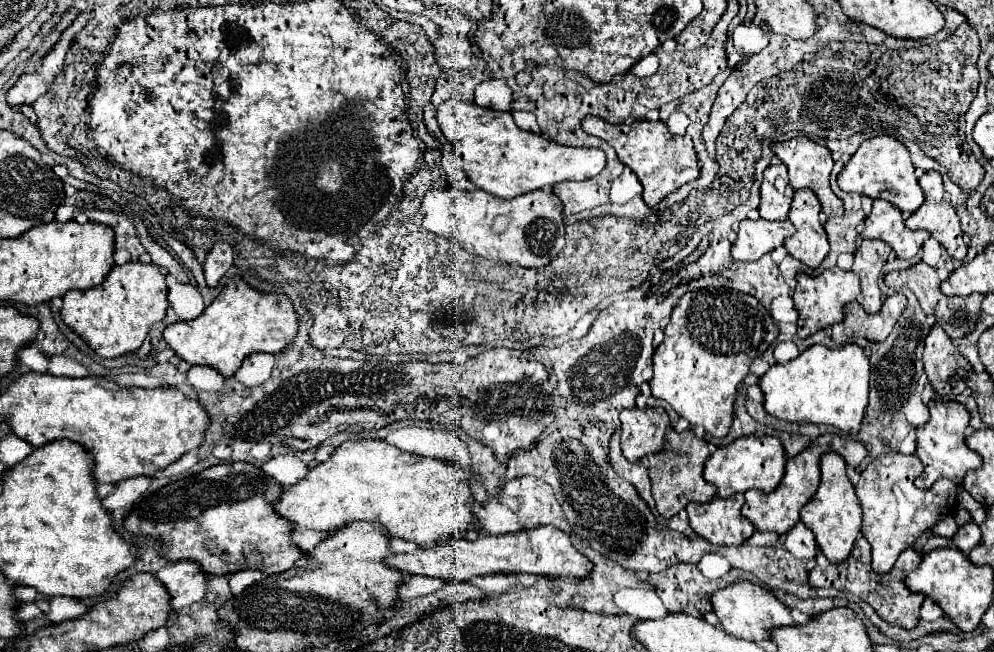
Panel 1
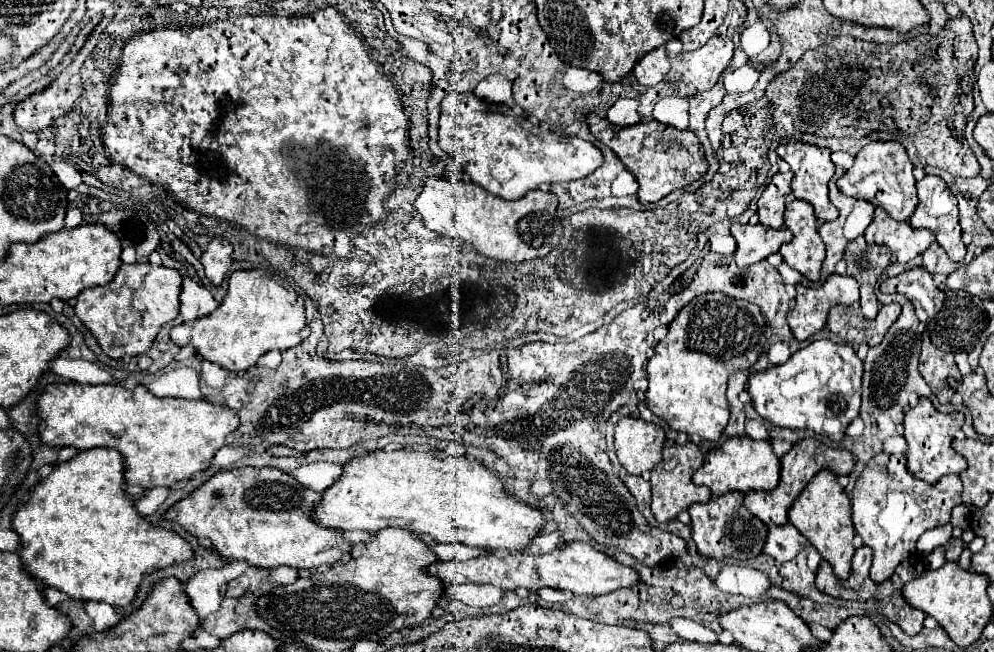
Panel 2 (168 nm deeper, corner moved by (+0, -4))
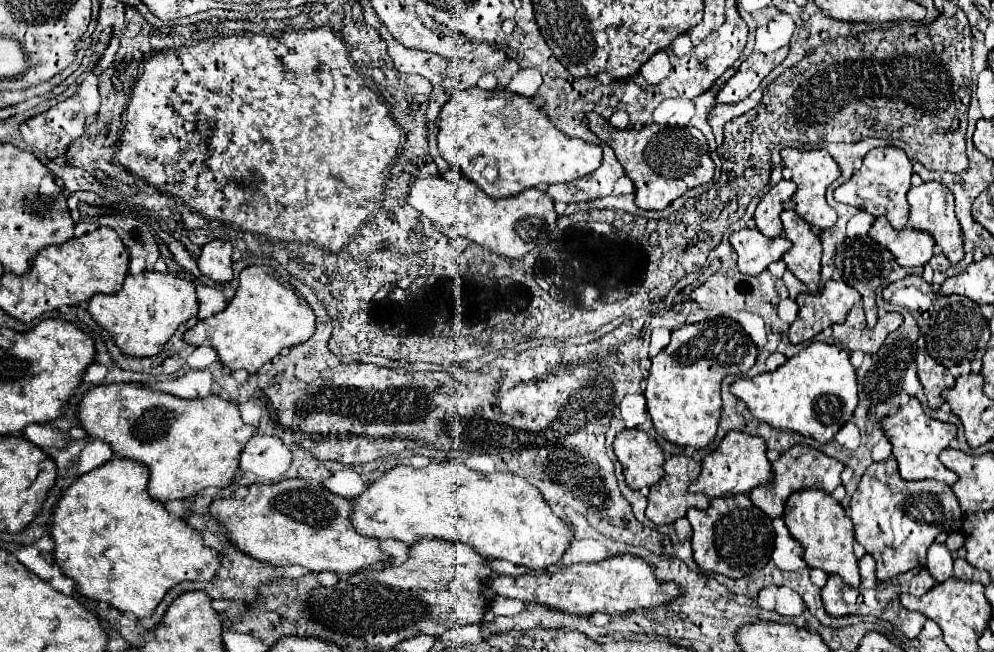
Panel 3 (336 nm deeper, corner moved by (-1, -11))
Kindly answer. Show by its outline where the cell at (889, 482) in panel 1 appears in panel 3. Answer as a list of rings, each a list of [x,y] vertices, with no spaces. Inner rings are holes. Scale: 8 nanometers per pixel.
[[[894,459],[872,463],[850,499],[850,519],[856,529],[856,541],[874,557],[876,577],[880,581],[924,567],[926,551],[936,535],[952,533],[958,517],[962,517],[962,509],[948,485],[936,483],[934,479],[904,481],[898,475]]]

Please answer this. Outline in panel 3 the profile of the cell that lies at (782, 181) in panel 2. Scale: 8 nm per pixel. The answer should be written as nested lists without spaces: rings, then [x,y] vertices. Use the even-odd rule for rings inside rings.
[[[782,179],[758,203],[756,213],[754,213],[754,221],[756,221],[756,227],[766,237],[780,237],[782,235],[780,213],[786,209],[786,205],[790,203],[794,193],[796,193],[796,183]]]

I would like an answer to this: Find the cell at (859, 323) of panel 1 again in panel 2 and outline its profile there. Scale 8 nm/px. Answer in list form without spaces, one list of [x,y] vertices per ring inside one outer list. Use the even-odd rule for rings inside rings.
[[[897,302],[881,306],[877,318],[873,318],[873,320],[863,318],[849,306],[835,306],[829,310],[827,326],[833,334],[843,338],[845,344],[877,346],[877,344],[881,344],[881,340],[883,340],[885,332],[891,328],[891,324],[899,318],[899,314],[901,314],[901,304],[897,304]]]

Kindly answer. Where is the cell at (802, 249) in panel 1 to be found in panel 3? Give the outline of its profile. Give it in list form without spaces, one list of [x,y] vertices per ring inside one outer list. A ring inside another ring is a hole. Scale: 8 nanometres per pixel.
[[[782,211],[780,217],[784,223],[784,237],[792,241],[792,249],[782,257],[782,261],[810,291],[818,291],[822,257],[820,237],[814,235],[810,225],[794,211]]]

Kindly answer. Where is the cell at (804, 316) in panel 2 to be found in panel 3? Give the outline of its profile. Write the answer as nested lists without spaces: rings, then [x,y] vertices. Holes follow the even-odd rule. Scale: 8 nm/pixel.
[[[830,279],[824,283],[820,293],[802,293],[796,297],[796,303],[800,311],[798,319],[790,325],[788,339],[792,343],[804,343],[818,335],[822,329],[834,323],[844,323],[850,307],[860,303],[860,293],[856,293],[844,281]]]

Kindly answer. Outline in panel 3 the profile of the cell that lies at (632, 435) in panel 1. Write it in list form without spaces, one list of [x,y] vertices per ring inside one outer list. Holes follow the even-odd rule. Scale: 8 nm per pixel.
[[[624,429],[618,433],[614,453],[622,463],[630,489],[652,487],[664,475],[664,451],[642,429]]]

